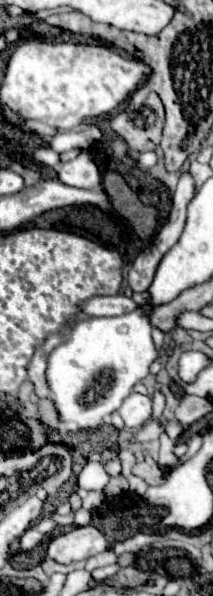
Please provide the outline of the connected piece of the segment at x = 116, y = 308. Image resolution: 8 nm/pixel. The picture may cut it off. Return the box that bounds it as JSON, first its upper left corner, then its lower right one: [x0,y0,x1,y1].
[83,293,139,317]

